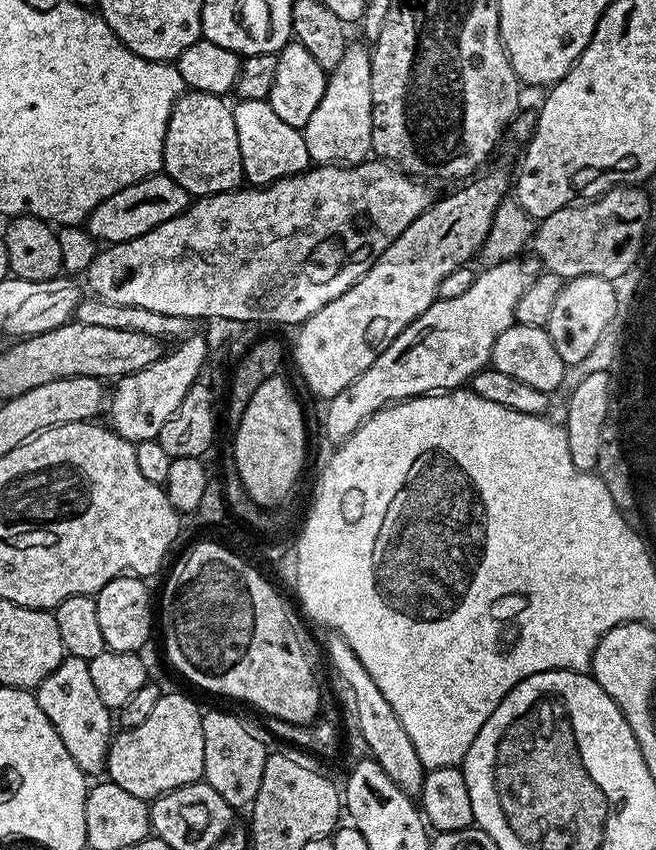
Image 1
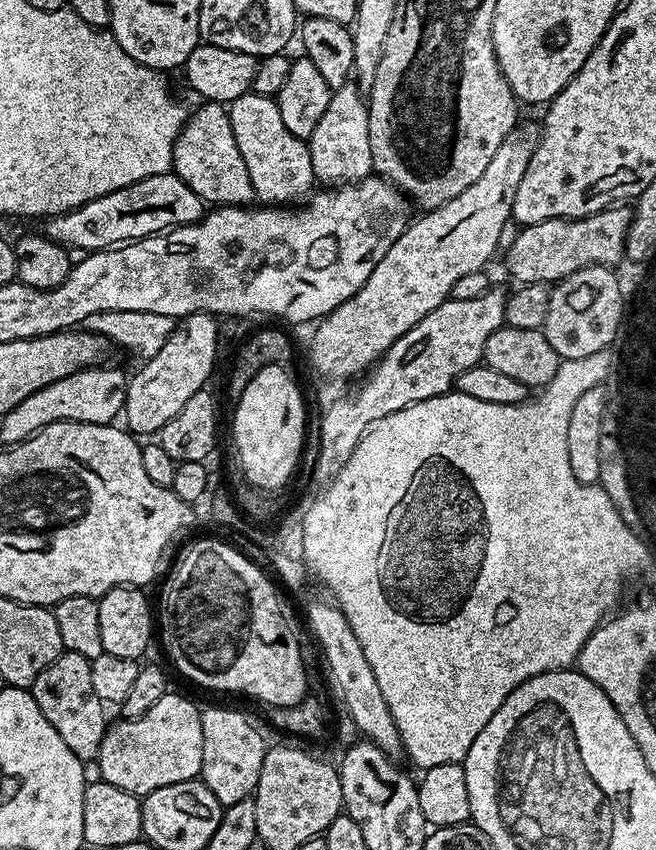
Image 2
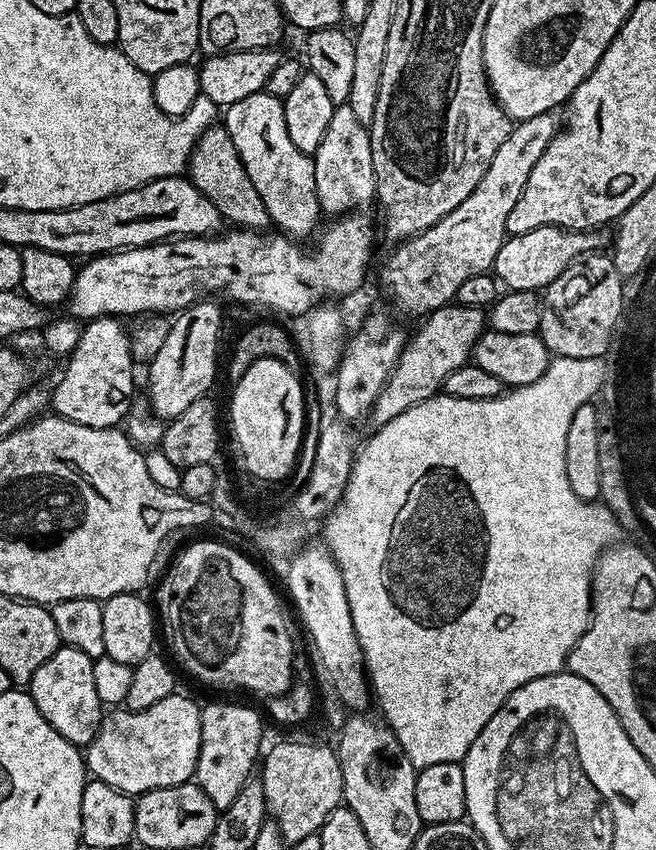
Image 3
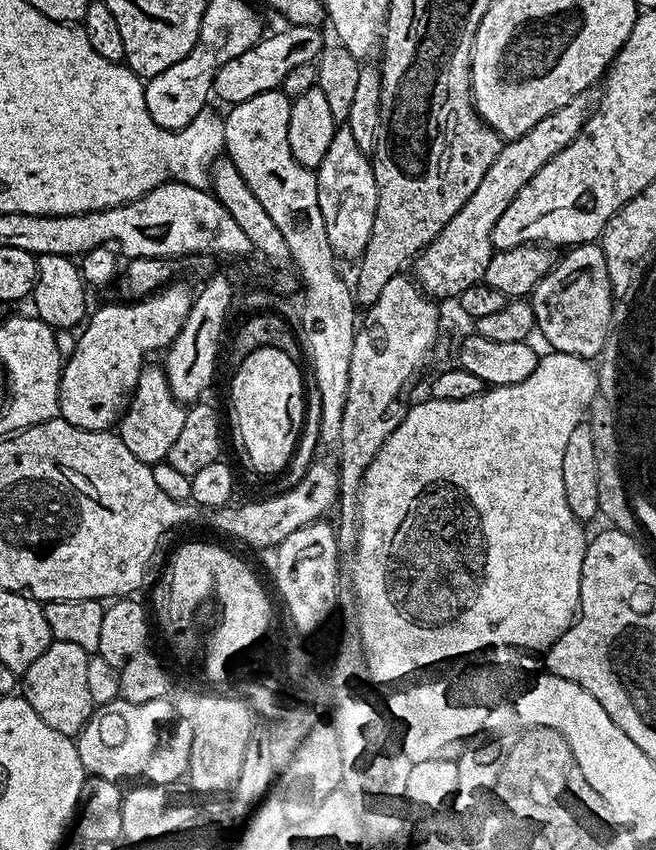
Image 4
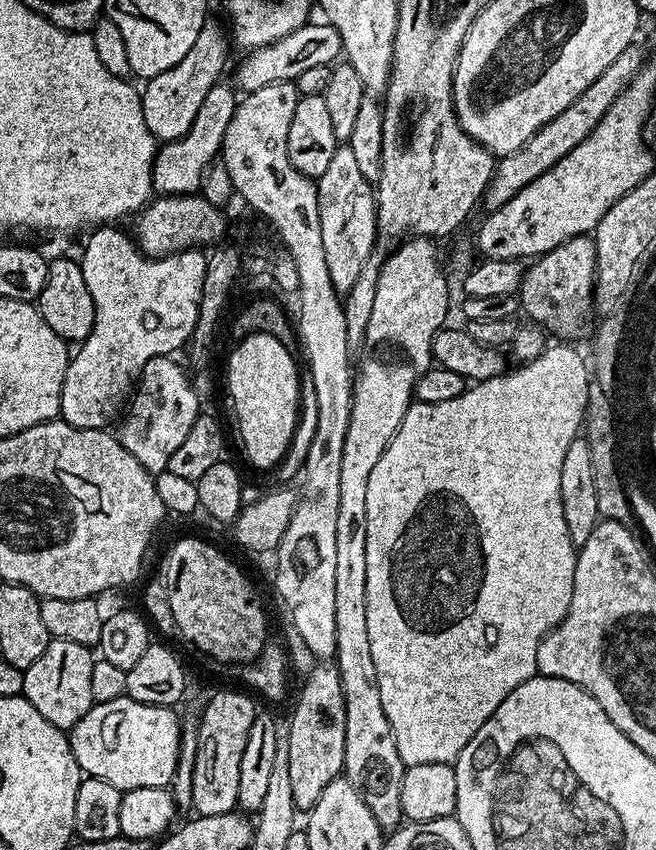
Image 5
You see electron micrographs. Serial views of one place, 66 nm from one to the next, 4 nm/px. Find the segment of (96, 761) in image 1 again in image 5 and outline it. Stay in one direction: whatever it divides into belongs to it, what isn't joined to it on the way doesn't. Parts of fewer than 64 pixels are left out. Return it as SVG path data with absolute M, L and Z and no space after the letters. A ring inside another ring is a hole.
M49 639L46 651L34 666L24 669L22 695L56 728L71 730L91 710L90 670L94 663L93 649L78 646L78 642Z

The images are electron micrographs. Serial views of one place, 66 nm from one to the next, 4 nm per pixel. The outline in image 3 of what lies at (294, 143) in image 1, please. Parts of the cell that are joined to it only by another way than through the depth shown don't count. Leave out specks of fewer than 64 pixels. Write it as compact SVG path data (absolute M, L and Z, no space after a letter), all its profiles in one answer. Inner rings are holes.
M265 90L250 94L226 108L222 126L230 134L234 150L238 150L250 182L254 182L254 190L258 190L262 202L266 202L269 221L281 233L293 238L315 233L322 209L314 182L314 162L309 153L298 150L298 146L290 142L283 99Z

